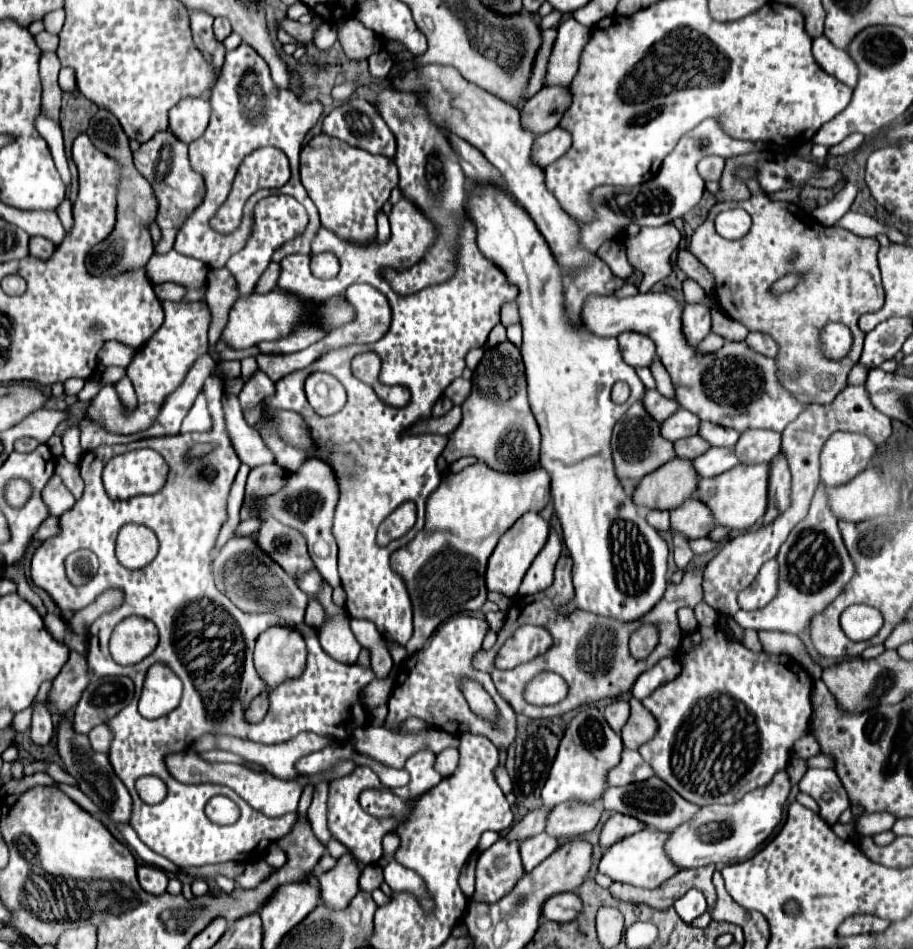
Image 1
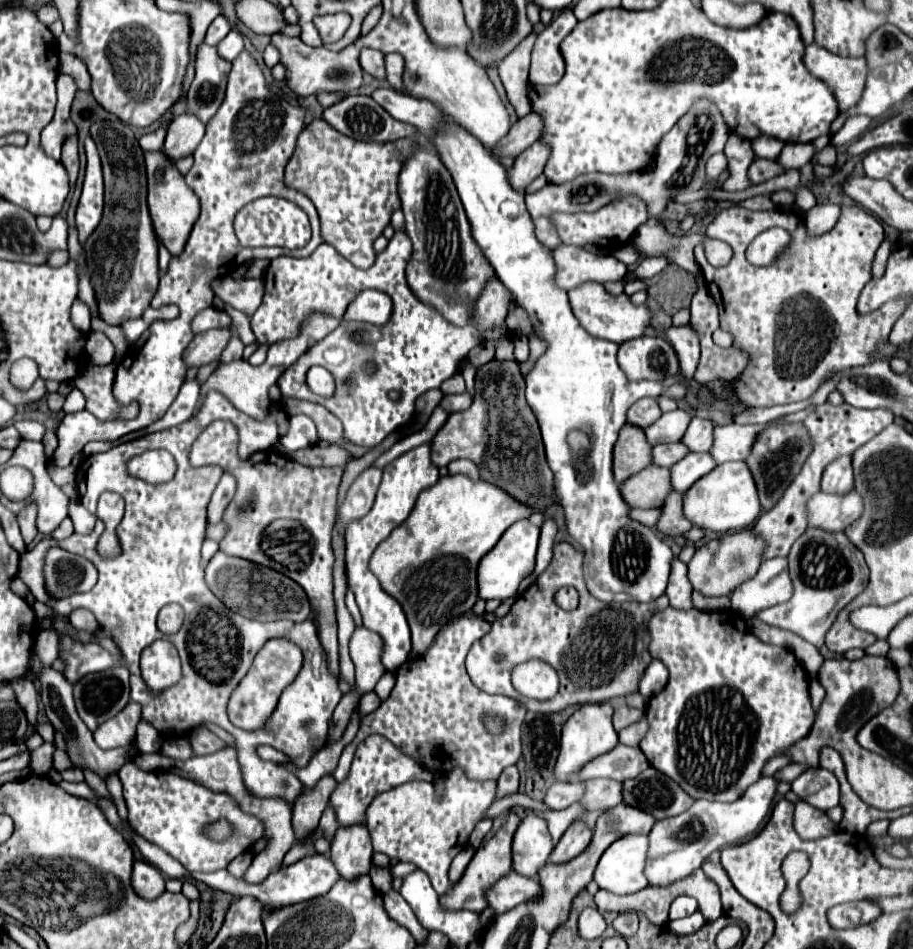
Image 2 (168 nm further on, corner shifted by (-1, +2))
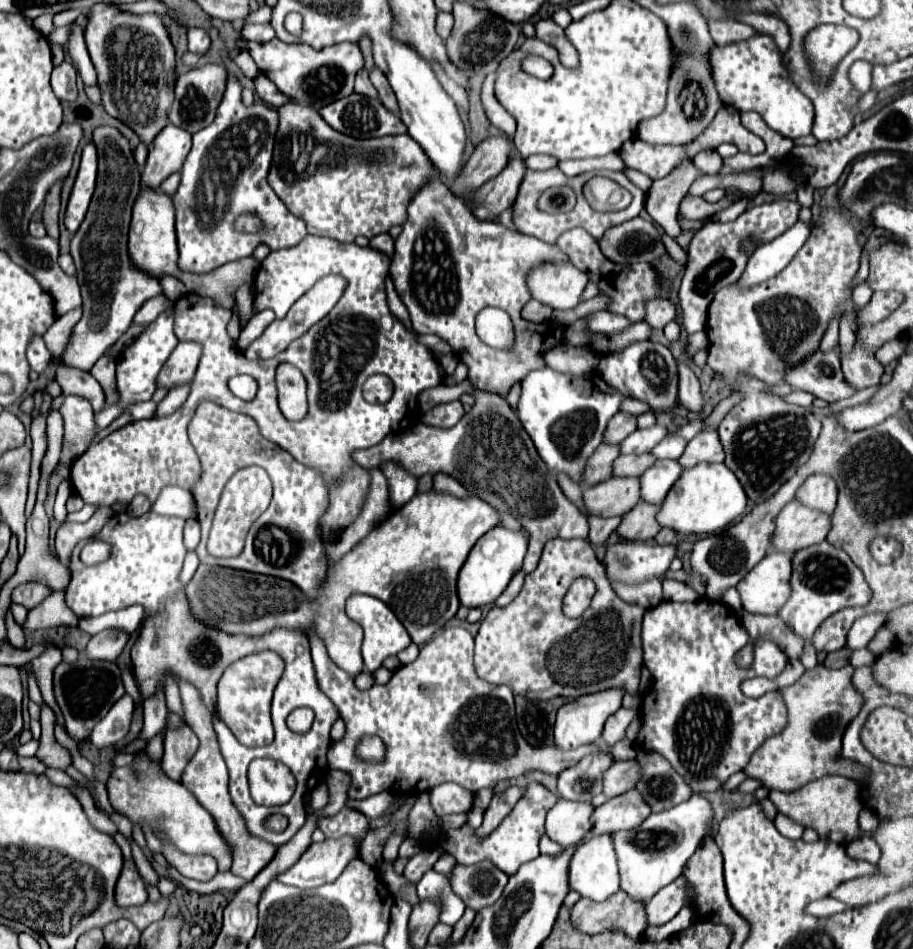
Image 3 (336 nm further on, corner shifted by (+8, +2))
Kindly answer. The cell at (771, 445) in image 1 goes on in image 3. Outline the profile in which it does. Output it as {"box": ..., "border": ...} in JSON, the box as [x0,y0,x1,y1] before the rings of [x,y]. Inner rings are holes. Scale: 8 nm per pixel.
{"box":[680,433,724,469],"border":[[[700,433],[696,435],[692,441],[688,441],[684,453],[680,455],[680,465],[684,465],[684,469],[694,467],[700,461],[708,461],[708,463],[722,463],[724,461],[724,449],[722,443],[718,439],[718,433]]]}

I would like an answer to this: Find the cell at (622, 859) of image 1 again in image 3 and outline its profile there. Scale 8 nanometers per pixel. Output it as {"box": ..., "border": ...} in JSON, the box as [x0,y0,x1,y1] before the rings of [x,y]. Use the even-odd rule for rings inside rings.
{"box":[570,835,620,901],"border":[[[608,835],[590,837],[574,849],[570,867],[570,889],[592,901],[604,901],[620,889],[618,861]]]}

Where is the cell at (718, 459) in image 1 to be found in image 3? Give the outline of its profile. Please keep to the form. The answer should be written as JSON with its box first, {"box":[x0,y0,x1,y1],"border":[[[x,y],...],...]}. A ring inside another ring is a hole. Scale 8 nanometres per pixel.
{"box":[638,459,682,505],"border":[[[664,459],[656,461],[652,467],[648,467],[638,479],[640,479],[640,499],[660,505],[668,493],[668,489],[676,483],[680,477],[682,467],[678,461]]]}

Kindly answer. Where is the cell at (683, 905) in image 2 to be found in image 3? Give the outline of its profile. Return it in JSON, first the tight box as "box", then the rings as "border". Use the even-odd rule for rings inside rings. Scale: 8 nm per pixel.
{"box":[646,875,688,927],"border":[[[680,875],[676,881],[666,885],[664,889],[660,889],[646,903],[648,925],[660,927],[666,921],[670,921],[686,905],[686,889],[688,889],[688,881],[684,875]]]}

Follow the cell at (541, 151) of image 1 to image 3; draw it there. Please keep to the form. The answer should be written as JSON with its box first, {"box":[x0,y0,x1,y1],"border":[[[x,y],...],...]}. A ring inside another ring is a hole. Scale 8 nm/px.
{"box":[472,159,524,221],"border":[[[510,159],[510,163],[506,165],[506,169],[500,175],[490,179],[476,191],[476,197],[480,197],[480,201],[484,201],[484,205],[480,205],[480,209],[472,209],[472,213],[476,213],[476,219],[496,221],[500,217],[500,213],[514,203],[522,177],[524,177],[524,161]]]}

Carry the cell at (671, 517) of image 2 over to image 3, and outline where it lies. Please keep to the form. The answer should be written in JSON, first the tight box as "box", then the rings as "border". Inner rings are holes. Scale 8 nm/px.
{"box":[616,503,660,541],"border":[[[638,503],[628,515],[622,515],[624,521],[620,521],[620,529],[616,529],[618,537],[628,541],[650,541],[660,531],[660,525],[654,519],[658,509],[658,505]]]}

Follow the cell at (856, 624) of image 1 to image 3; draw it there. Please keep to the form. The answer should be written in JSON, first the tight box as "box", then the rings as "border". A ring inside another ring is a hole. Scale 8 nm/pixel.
{"box":[846,613,886,651],"border":[[[872,613],[872,615],[864,615],[860,619],[856,619],[856,623],[852,625],[850,633],[848,633],[848,641],[846,647],[856,651],[868,645],[868,641],[876,635],[876,631],[884,625],[886,613]]]}

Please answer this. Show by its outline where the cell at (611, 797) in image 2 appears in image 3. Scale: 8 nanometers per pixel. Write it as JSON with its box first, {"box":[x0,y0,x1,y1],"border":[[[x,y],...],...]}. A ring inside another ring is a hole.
{"box":[604,759,640,799],"border":[[[636,759],[618,761],[604,773],[604,795],[608,799],[622,795],[636,787],[640,781],[640,765]]]}

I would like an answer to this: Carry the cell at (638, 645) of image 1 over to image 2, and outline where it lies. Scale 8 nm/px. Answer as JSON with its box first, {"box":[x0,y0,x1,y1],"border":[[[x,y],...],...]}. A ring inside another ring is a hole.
{"box":[639,607,815,801],"border":[[[667,607],[649,619],[647,629],[651,635],[649,653],[667,665],[669,683],[659,695],[649,699],[647,719],[651,727],[639,745],[643,755],[693,799],[737,801],[761,777],[771,757],[785,753],[811,731],[815,713],[809,701],[805,669],[789,649],[757,641],[749,633],[747,621],[735,611],[677,611]]]}

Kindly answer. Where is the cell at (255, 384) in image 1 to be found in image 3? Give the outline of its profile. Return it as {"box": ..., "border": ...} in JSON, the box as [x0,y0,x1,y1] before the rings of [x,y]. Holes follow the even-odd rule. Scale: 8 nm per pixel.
{"box":[238,309,276,351],"border":[[[264,309],[254,319],[250,319],[250,323],[244,327],[244,331],[240,333],[240,339],[238,339],[240,351],[244,351],[268,327],[268,323],[272,323],[274,319],[276,319],[276,315],[274,315],[272,309]]]}

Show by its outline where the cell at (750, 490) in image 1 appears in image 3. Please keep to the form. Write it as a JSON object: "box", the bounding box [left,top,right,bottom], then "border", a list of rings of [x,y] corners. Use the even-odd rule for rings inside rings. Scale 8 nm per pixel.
{"box":[656,463,746,535],"border":[[[700,463],[684,469],[680,481],[672,485],[664,499],[656,521],[662,527],[674,529],[678,535],[710,535],[730,527],[736,519],[746,513],[746,493],[736,481],[736,475],[724,463]]]}

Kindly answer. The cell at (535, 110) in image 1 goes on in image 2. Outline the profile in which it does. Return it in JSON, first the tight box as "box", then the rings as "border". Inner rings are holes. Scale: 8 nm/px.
{"box":[493,111,543,155],"border":[[[535,111],[527,113],[525,117],[517,119],[517,123],[509,129],[507,137],[501,139],[501,143],[495,147],[493,155],[519,155],[525,151],[529,145],[533,145],[543,133],[543,117]]]}

